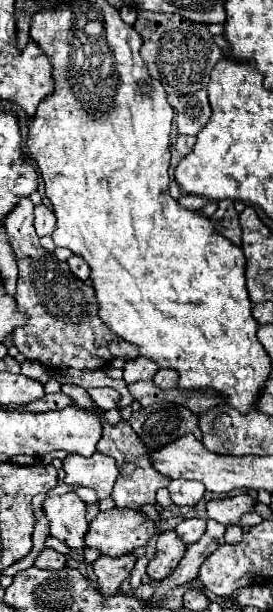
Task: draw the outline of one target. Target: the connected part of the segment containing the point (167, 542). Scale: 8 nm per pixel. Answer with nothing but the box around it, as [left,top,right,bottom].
[147,531,185,581]

